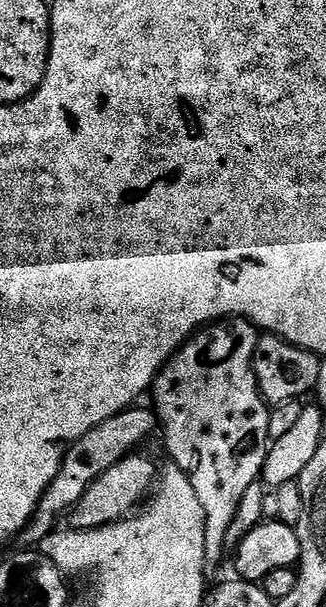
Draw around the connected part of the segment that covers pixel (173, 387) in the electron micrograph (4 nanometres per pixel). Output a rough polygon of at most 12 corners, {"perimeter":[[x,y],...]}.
{"perimeter":[[246,319],[195,332],[155,378],[170,462],[222,561],[260,482],[272,408]]}

